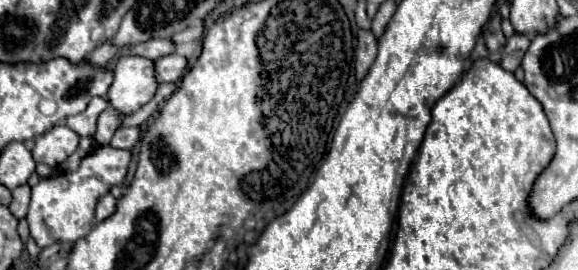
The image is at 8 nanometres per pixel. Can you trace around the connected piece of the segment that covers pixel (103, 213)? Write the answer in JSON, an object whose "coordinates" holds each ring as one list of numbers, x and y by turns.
{"coordinates":[[107,193,105,197,101,197,99,203,97,203,97,215,95,215,97,221,103,221,109,215,113,215,113,207,117,207,117,199,111,193]]}

